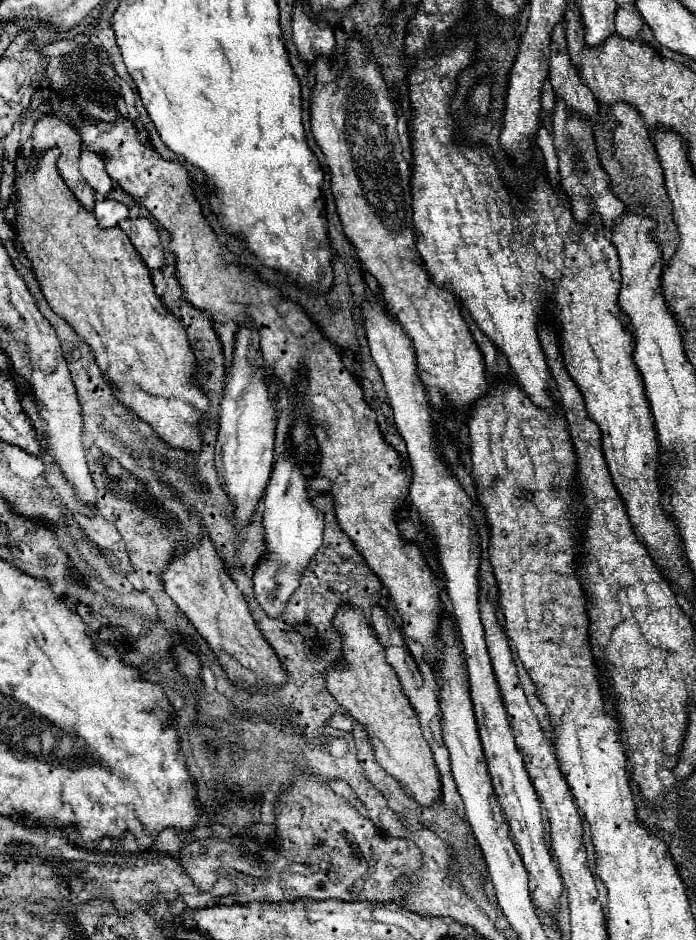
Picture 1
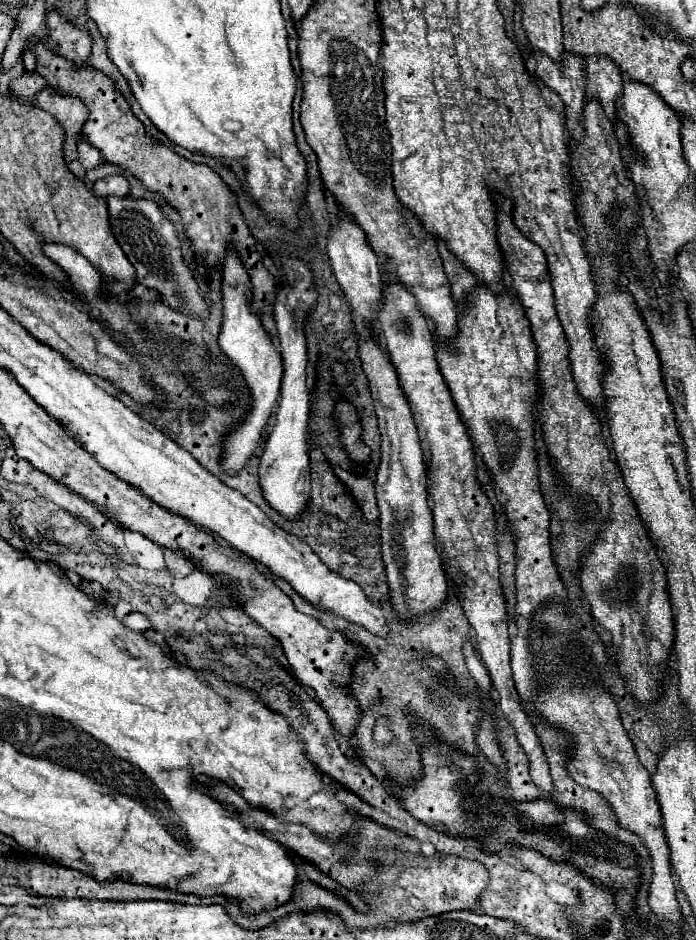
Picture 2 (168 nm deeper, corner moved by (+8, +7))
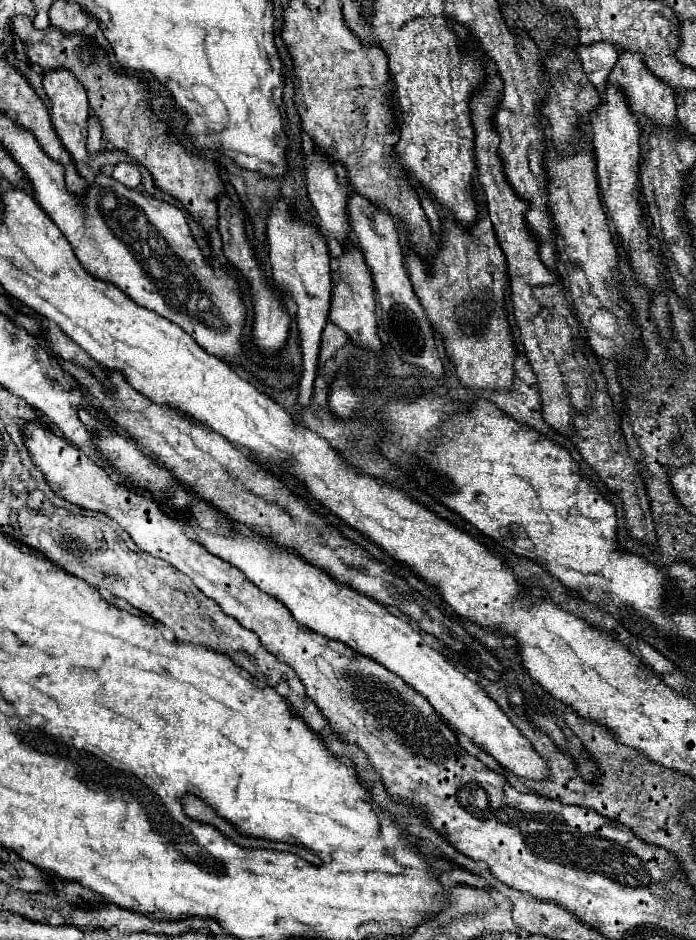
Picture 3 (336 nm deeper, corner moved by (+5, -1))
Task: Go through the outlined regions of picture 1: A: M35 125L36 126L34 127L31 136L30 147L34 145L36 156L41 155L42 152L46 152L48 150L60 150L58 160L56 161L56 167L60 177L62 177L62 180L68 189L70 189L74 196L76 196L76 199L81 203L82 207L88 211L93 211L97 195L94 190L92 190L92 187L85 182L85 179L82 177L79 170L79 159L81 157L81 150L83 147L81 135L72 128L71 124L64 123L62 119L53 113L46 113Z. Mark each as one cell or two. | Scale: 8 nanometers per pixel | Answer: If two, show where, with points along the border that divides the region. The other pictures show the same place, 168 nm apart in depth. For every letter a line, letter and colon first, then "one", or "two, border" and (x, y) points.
A: one

